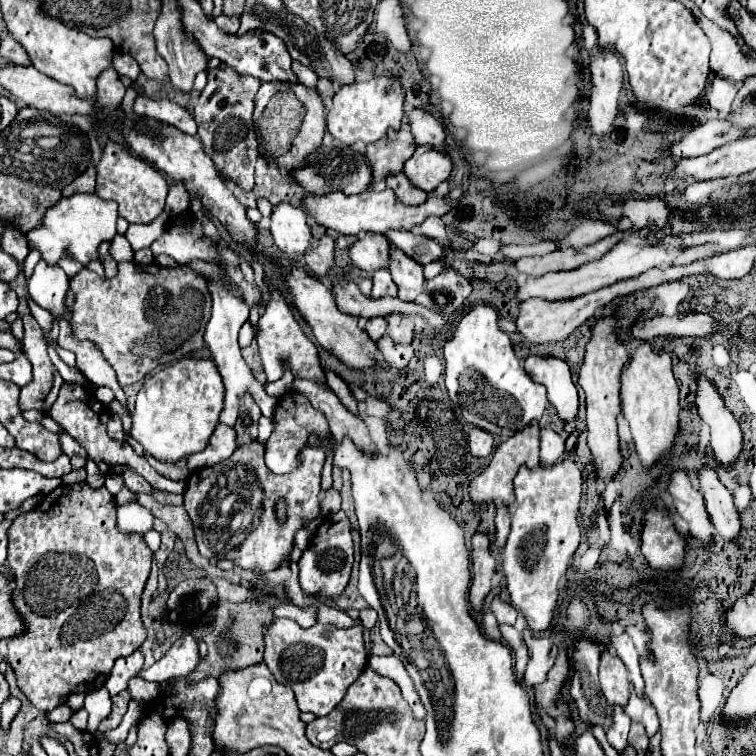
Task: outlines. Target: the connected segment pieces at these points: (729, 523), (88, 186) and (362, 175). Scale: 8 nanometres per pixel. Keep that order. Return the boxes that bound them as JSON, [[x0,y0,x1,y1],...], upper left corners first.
[[697,467,741,539],[63,167,95,197],[289,145,373,195]]

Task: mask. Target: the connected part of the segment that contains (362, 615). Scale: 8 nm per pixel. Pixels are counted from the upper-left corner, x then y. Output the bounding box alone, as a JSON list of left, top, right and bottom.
[359,608,378,630]

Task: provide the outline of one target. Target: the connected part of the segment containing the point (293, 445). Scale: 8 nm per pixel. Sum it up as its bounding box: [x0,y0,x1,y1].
[264,391,329,473]

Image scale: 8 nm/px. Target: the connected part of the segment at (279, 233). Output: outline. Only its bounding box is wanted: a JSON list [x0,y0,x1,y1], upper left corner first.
[269,203,311,259]

